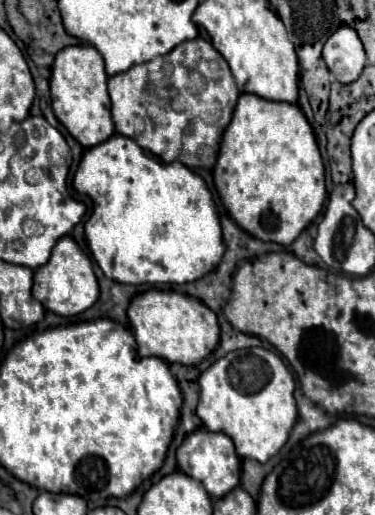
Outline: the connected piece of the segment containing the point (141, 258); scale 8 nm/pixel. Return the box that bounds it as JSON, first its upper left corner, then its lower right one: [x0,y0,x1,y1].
[73,135,225,285]

